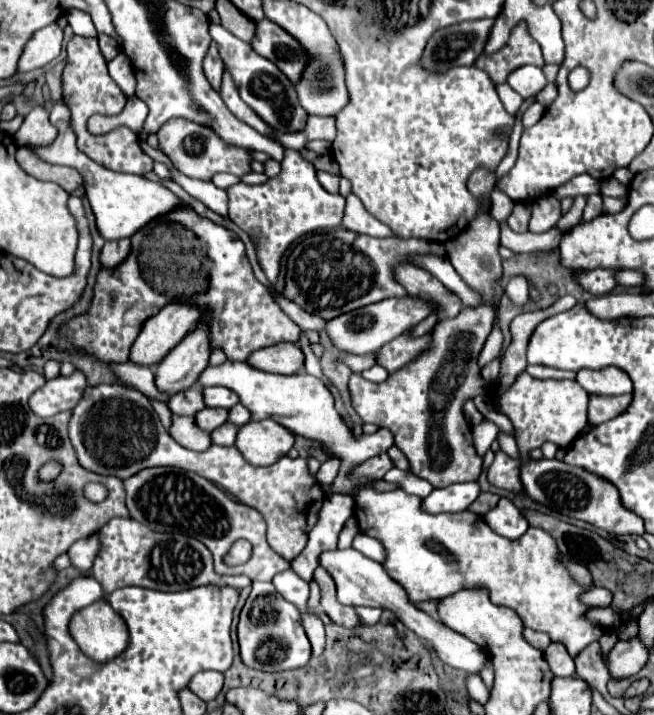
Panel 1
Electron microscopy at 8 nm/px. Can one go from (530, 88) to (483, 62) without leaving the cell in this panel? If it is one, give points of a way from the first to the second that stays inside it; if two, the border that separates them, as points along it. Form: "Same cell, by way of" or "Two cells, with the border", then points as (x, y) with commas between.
Two cells, with the border (508, 81), (509, 76), (513, 72), (516, 72), (519, 68), (528, 65), (543, 68)

